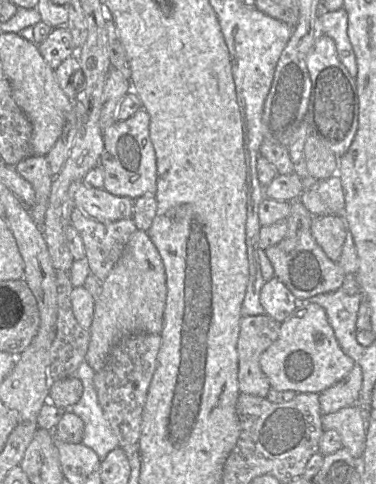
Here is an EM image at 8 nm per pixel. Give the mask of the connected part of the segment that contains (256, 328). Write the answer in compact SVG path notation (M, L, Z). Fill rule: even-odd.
M266 314L241 318L237 342L238 386L241 393L267 397L271 385L260 367L259 359L277 339L280 324Z

